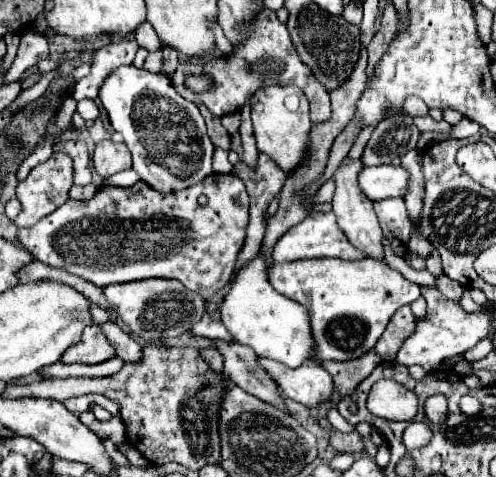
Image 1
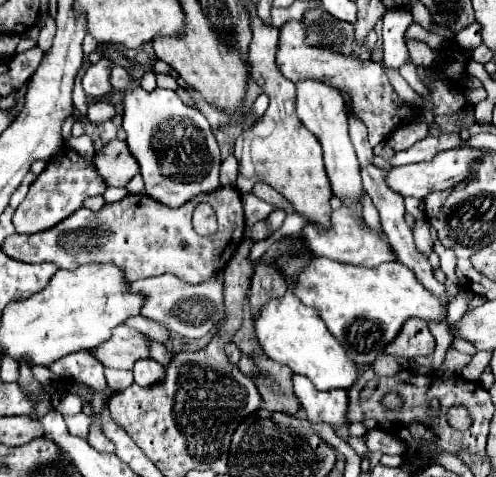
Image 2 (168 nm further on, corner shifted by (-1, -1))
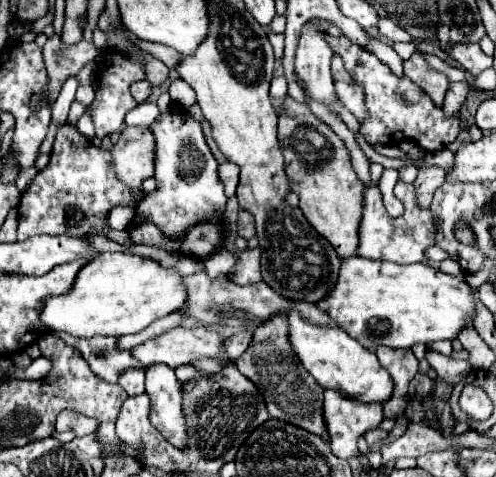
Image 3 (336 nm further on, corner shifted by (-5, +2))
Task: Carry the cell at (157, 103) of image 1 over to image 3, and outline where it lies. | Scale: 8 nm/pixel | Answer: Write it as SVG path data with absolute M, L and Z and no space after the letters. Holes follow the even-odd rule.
M169 107L151 129L155 135L155 179L159 187L139 201L133 223L151 221L163 235L181 237L201 221L223 219L227 197L223 181L217 175L217 161L205 143L201 125L187 111Z

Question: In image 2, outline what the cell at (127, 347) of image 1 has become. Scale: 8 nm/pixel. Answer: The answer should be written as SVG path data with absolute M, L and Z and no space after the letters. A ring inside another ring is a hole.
M145 358L145 360L135 362L133 374L139 386L151 386L163 378L163 366L151 358Z

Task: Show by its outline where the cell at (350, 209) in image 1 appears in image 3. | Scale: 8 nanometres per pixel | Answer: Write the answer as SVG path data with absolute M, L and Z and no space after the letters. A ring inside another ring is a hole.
M311 21L303 25L295 51L295 69L307 85L307 99L315 99L325 107L331 107L331 103L337 101L337 95L331 79L333 51L325 39L325 33L327 31L323 27Z

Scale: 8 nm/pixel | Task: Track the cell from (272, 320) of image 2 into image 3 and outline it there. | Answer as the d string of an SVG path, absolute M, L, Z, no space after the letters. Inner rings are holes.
M297 311L289 313L289 341L303 367L325 387L341 391L345 397L361 403L387 403L393 397L395 383L381 367L375 353L367 351L359 341L351 339L341 327L311 327Z

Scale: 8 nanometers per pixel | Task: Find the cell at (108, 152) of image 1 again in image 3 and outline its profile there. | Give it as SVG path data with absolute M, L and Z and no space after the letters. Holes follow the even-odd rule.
M125 127L119 141L111 149L117 177L135 191L137 199L141 193L141 183L155 173L153 151L155 137L151 135L149 127Z

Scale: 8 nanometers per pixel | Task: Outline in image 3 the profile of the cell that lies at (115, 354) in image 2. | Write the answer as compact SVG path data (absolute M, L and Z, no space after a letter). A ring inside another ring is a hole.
M175 327L155 339L149 339L145 343L141 343L139 347L131 349L133 357L139 359L143 365L153 365L153 363L165 363L171 369L177 369L181 365L193 365L199 359L213 359L217 355L223 353L223 337L209 329L209 327L193 327L193 329L185 329L185 327Z

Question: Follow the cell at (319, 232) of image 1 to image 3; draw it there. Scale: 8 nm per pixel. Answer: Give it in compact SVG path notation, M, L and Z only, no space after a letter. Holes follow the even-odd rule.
M399 181L399 201L405 205L405 213L401 217L389 217L379 187L371 185L365 191L365 205L363 205L363 219L359 229L359 255L365 259L381 259L393 263L419 263L425 259L427 247L435 245L435 223L431 219L429 209L421 209L417 205L415 187Z

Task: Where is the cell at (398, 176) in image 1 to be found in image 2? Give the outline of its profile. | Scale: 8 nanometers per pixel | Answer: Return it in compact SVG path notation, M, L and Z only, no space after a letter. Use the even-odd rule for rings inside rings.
M457 148L457 150L439 152L429 162L419 162L419 164L407 164L407 166L391 168L387 172L387 176L385 176L385 182L387 182L387 186L391 190L401 194L403 198L415 196L415 198L423 200L433 190L447 190L447 188L453 188L455 184L459 184L461 180L465 180L467 174L469 174L469 166L473 164L473 160L477 160L477 156L479 156L479 150L473 150L473 148Z

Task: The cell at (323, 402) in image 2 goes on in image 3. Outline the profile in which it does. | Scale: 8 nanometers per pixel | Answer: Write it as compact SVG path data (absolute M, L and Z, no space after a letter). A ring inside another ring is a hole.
M325 389L325 425L331 435L331 451L341 459L359 457L357 439L363 437L369 429L379 427L383 421L383 407L379 403L359 403L345 399L339 391Z

